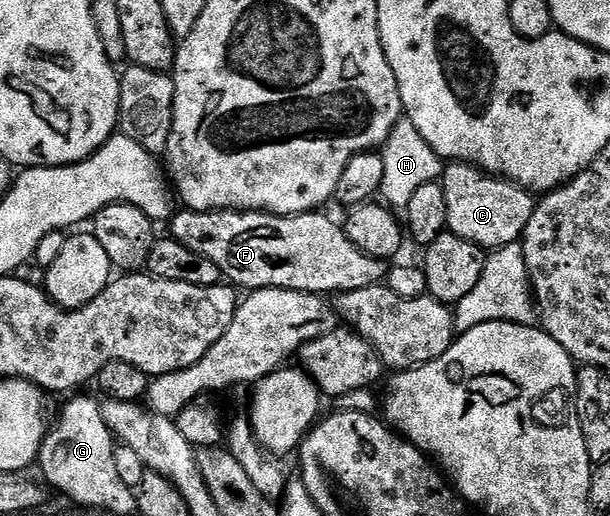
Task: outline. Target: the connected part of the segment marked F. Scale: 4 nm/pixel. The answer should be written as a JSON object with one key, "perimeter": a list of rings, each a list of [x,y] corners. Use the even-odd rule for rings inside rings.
{"perimeter":[[[179,209],[168,223],[169,237],[175,238],[184,248],[208,256],[216,268],[220,268],[223,279],[243,291],[263,290],[264,288],[284,288],[299,290],[309,294],[337,296],[352,292],[356,288],[368,288],[381,283],[388,273],[385,261],[360,252],[346,235],[345,229],[338,226],[322,212],[309,214],[264,214],[261,212],[239,212],[236,210],[188,210]]]}

